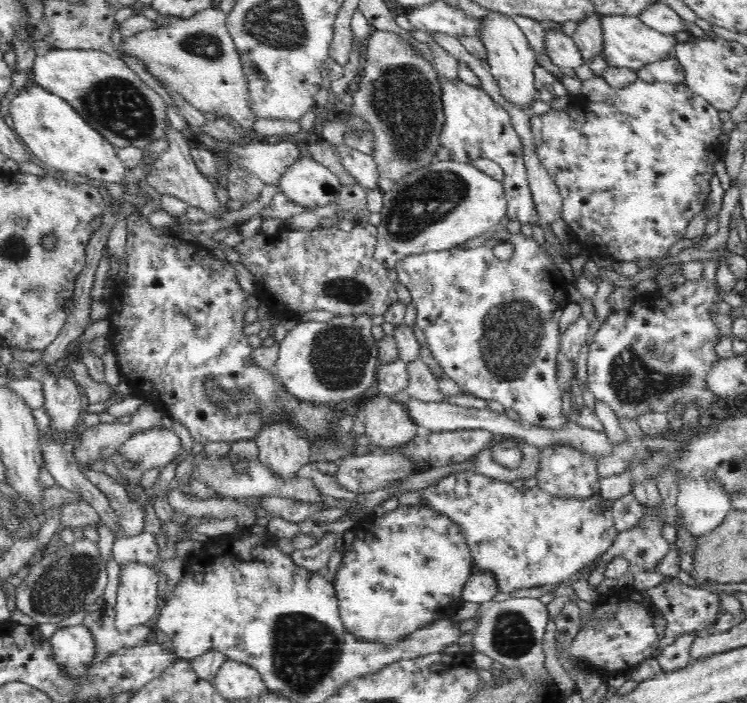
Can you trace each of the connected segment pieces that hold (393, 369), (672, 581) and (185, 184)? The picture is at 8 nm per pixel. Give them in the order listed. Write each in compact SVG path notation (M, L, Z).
M398 359L392 364L379 365L376 379L380 395L390 398L405 395L408 386L412 384L408 365Z
M665 575L665 577L668 580L666 579L657 586L648 588L647 593L654 601L655 607L666 618L668 622L667 630L678 637L708 635L707 630L710 630L718 622L718 618L725 613L720 593L715 594L704 588L687 586L677 576Z
M171 125L167 126L167 136L165 140L168 142L168 150L162 152L161 155L151 164L147 181L148 184L155 188L161 194L168 194L180 198L192 207L198 207L204 211L209 217L222 220L224 218L224 205L220 202L216 193L216 181L207 177L200 172L198 165L192 159L190 153L189 137L185 132L174 129Z

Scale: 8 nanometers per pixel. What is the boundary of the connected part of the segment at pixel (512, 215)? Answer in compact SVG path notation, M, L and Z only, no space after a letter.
M441 78L443 87L443 109L445 125L440 142L451 151L458 162L472 162L478 158L490 158L504 169L503 187L508 201L506 217L520 224L539 224L539 214L533 201L530 181L525 165L522 140L510 122L508 113L501 104L495 103L481 87L475 87L461 80L450 82Z

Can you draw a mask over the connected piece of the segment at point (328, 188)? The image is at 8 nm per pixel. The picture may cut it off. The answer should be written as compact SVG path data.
M305 156L284 171L280 184L284 194L305 209L336 201L343 187L337 174L313 157Z

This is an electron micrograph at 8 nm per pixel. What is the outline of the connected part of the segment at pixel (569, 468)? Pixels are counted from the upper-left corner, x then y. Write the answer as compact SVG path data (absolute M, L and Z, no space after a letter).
M570 447L541 451L541 465L537 472L539 488L552 495L591 499L599 496L597 462Z

